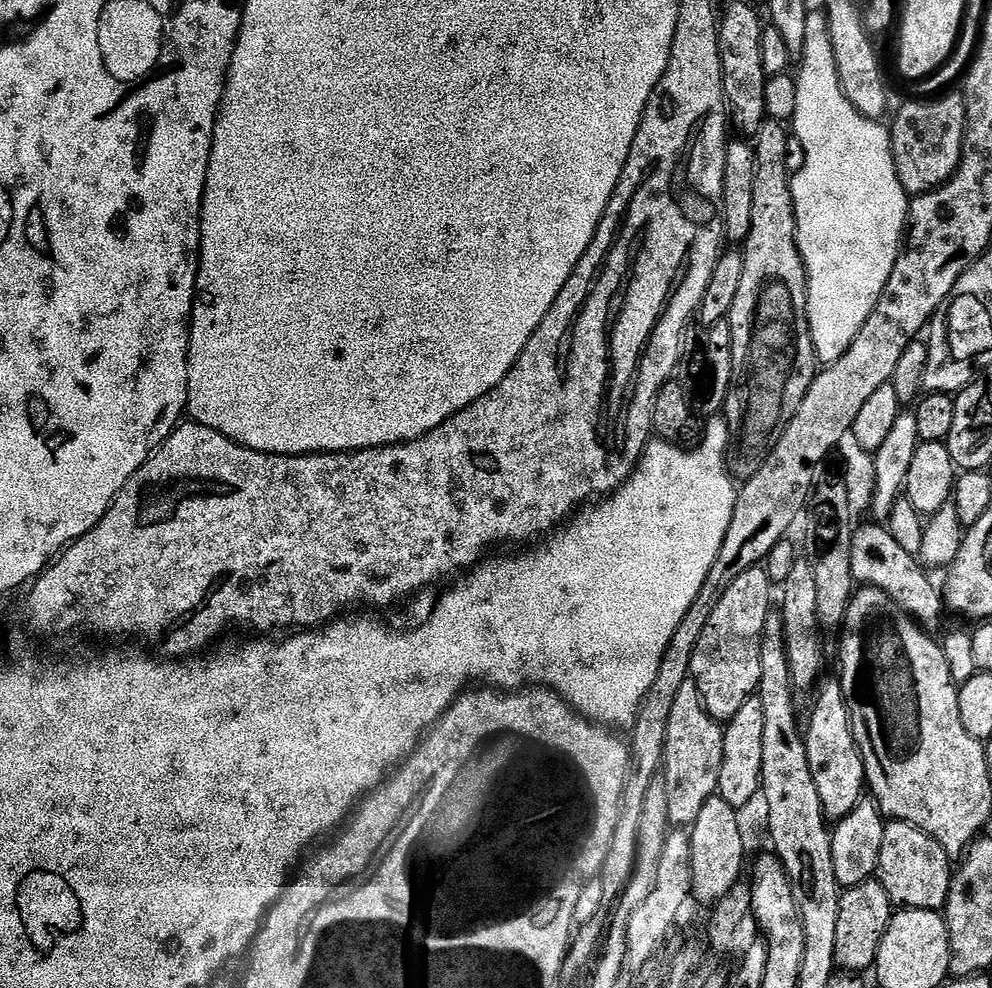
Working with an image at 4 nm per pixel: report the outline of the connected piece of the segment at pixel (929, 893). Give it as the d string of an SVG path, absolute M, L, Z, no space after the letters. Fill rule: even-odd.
M901 820L885 823L878 869L880 885L901 909L917 908L931 912L943 909L950 894L950 882L954 871L950 853L930 834L918 826Z

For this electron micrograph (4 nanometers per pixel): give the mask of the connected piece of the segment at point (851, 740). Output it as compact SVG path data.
M832 682L820 692L816 705L812 708L812 717L806 720L806 758L810 766L810 774L814 778L814 786L818 786L818 798L822 802L822 810L829 821L837 822L846 818L860 803L866 792L864 759L860 757L860 748L852 733L852 719L848 713L848 703L844 701L844 689L839 683Z

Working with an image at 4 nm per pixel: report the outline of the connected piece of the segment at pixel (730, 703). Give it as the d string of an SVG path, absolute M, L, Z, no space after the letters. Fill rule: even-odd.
M767 567L746 570L742 578L730 582L730 590L722 594L714 614L710 614L710 622L706 622L706 630L702 630L702 638L698 638L690 676L702 694L706 710L716 720L732 720L743 704L757 695L762 678L760 647L766 618L773 607L772 591L774 585Z

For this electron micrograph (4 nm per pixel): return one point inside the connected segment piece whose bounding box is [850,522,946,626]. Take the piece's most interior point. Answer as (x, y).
(876, 561)

